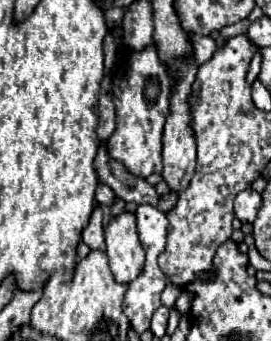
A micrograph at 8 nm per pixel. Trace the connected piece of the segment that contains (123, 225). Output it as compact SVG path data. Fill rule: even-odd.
M122 212L118 218L112 218L104 230L106 236L106 254L110 260L110 270L120 284L130 284L142 274L144 252L138 240L136 218L132 212Z

